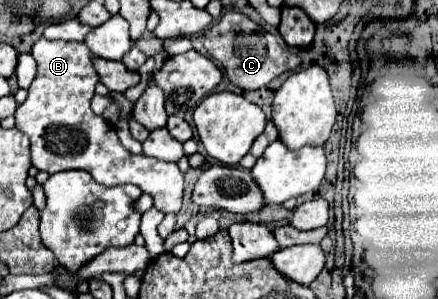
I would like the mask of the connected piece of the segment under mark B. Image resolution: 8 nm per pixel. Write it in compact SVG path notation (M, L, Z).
M40 37L32 45L32 57L38 63L38 75L28 89L28 99L16 111L16 127L26 133L32 143L32 165L48 173L82 169L106 187L132 183L154 197L156 209L178 213L184 195L184 175L178 165L144 157L142 153L132 155L120 143L116 127L92 113L90 101L98 75L92 67L88 47L76 41L50 41Z

